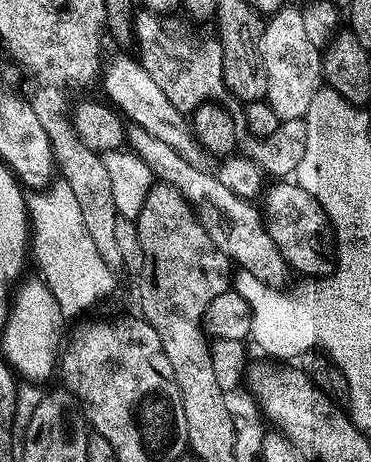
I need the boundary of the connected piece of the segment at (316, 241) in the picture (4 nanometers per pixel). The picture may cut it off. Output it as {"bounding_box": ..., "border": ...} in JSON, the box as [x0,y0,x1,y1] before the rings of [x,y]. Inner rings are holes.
{"bounding_box":[263,180,337,276],"border":[[[277,180],[274,186],[264,191],[265,206],[263,205],[263,217],[265,227],[275,240],[275,248],[283,256],[286,267],[290,271],[298,270],[301,276],[324,276],[333,272],[337,248],[334,245],[335,235],[329,224],[329,217],[325,209],[307,192],[298,186],[293,180]]]}

